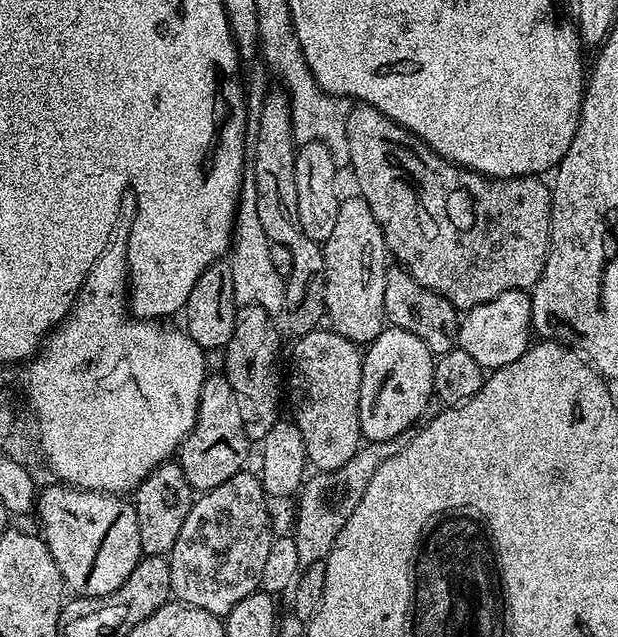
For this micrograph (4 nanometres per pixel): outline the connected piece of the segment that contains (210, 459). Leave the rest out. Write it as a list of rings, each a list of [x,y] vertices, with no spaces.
[[[211,373],[200,392],[200,404],[194,426],[176,455],[178,465],[195,492],[211,490],[224,484],[224,480],[243,473],[245,466],[242,465],[252,449],[251,440],[245,434],[245,426],[232,384],[221,373]]]

